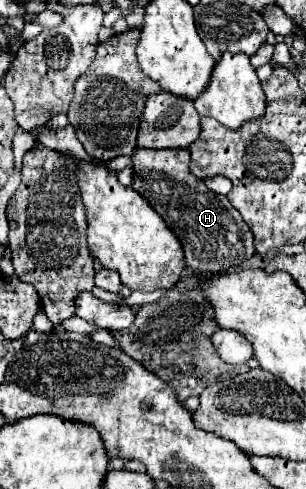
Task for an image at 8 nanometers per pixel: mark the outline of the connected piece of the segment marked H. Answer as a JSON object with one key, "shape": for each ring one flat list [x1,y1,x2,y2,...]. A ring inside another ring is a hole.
{"shape":[[136,148,132,188,150,202,150,206,164,218,168,228,180,240,188,268,192,268,194,272,214,272,214,274,232,270,232,268,240,266,244,260,254,256,256,250,254,250,252,232,250,232,248,224,242,220,240,212,236,212,236,208,226,200,226,196,218,196,218,194,210,192,200,178,190,174,188,160,190,160,190,152,184,148,170,148,170,150,156,150,156,152]]}

